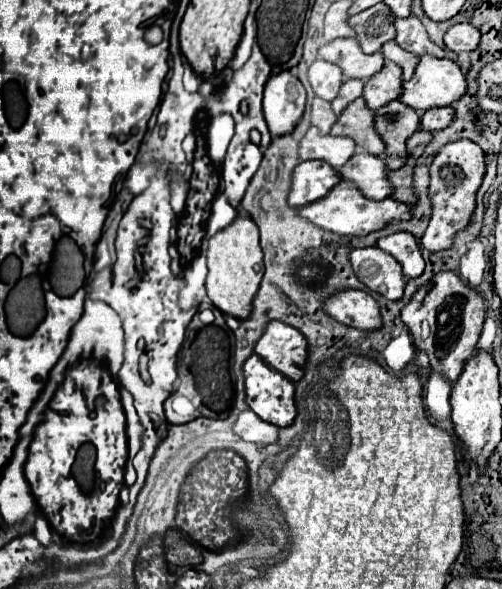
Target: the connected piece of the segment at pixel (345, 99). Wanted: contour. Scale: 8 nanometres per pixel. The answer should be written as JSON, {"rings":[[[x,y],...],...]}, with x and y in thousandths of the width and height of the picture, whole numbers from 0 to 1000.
{"rings":[[[695,134],[679,144],[679,154],[675,161],[659,171],[659,185],[667,195],[675,195],[699,171],[707,171],[711,165],[723,161],[723,138],[711,138],[711,134]]]}

